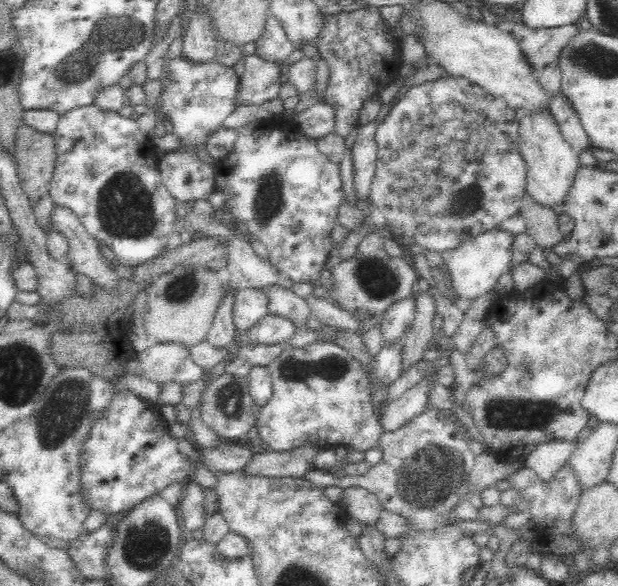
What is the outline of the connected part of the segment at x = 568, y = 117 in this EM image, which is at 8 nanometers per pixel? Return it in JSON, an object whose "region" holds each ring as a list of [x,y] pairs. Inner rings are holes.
{"region":[[[561,92],[549,101],[549,107],[555,114],[555,120],[561,128],[563,137],[576,152],[580,153],[592,147],[585,128],[581,125],[576,113],[570,108],[567,100],[562,97]]]}

